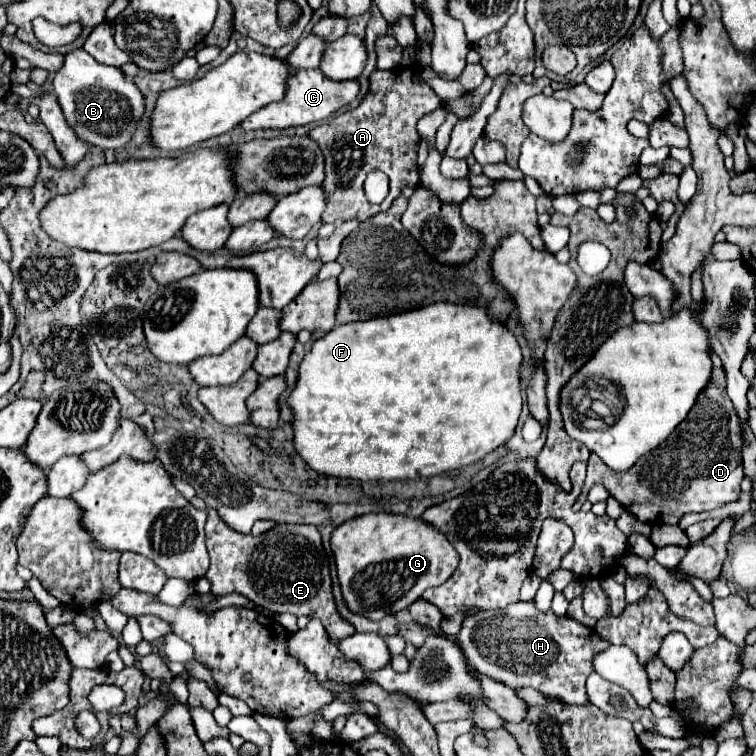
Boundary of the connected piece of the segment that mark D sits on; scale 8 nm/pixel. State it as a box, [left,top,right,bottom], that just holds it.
[573,352,743,524]

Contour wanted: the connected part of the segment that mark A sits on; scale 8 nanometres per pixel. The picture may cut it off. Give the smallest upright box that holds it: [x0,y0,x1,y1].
[311,64,441,220]

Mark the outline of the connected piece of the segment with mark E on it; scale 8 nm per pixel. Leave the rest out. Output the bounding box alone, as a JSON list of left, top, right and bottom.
[205,508,355,640]

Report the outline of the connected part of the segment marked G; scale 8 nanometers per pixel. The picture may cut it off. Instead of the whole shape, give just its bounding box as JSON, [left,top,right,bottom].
[331,512,459,620]

